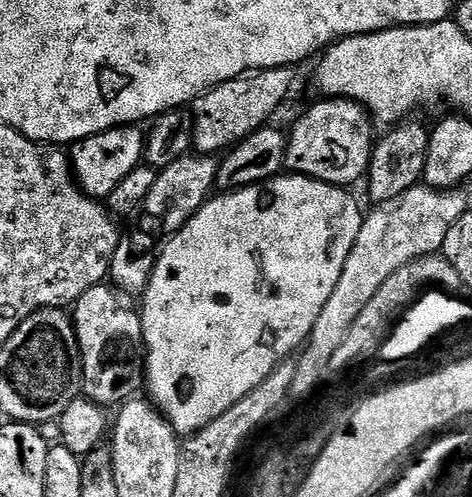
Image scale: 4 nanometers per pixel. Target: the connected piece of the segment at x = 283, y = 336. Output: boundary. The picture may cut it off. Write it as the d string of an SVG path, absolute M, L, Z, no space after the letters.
M282 174L276 180L267 180L264 184L252 184L250 188L239 188L236 192L217 194L206 200L205 205L185 223L185 227L175 233L161 249L149 285L143 293L145 305L139 308L145 335L145 379L148 399L158 412L165 415L178 437L195 436L211 422L227 414L233 406L254 392L278 366L286 363L293 351L296 353L308 341L316 319L327 305L335 286L339 286L344 263L355 246L363 221L360 206L345 192L348 191L344 187L324 184L312 180L310 176Z

